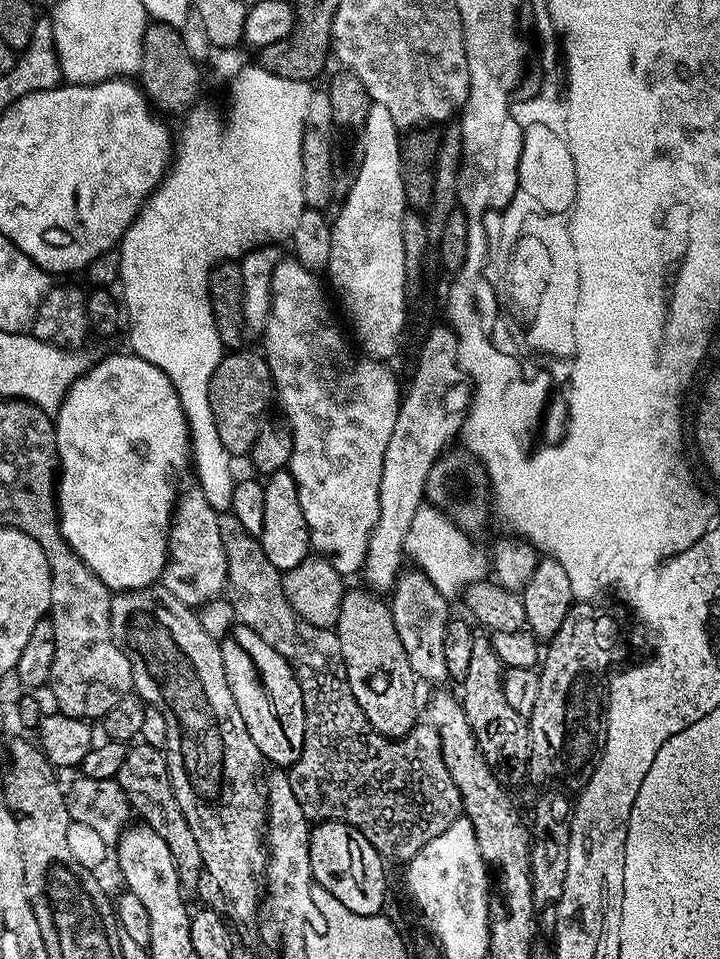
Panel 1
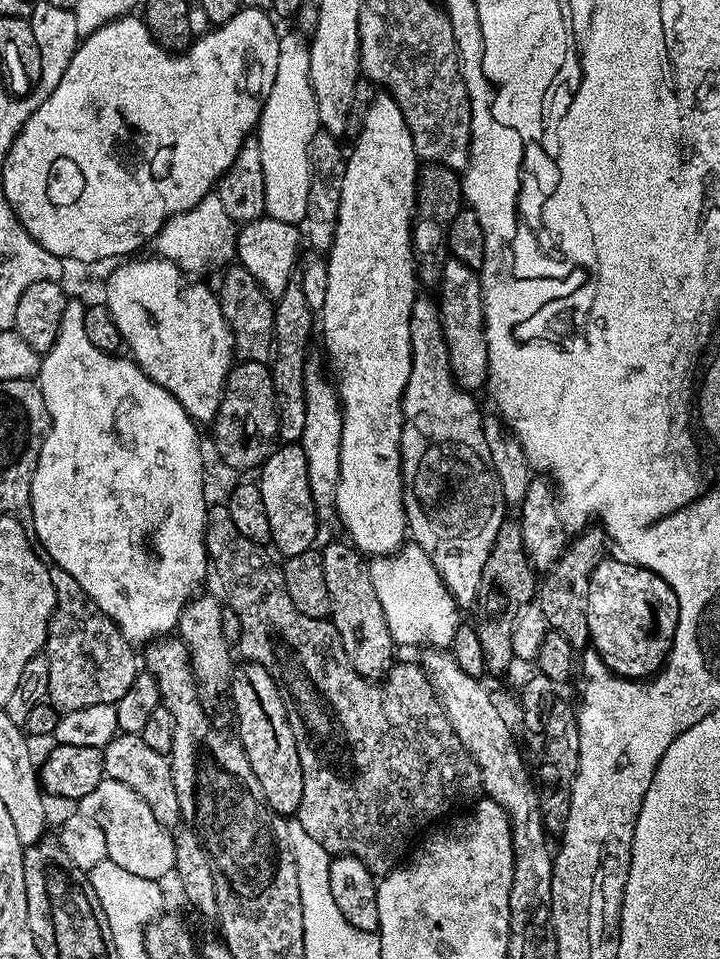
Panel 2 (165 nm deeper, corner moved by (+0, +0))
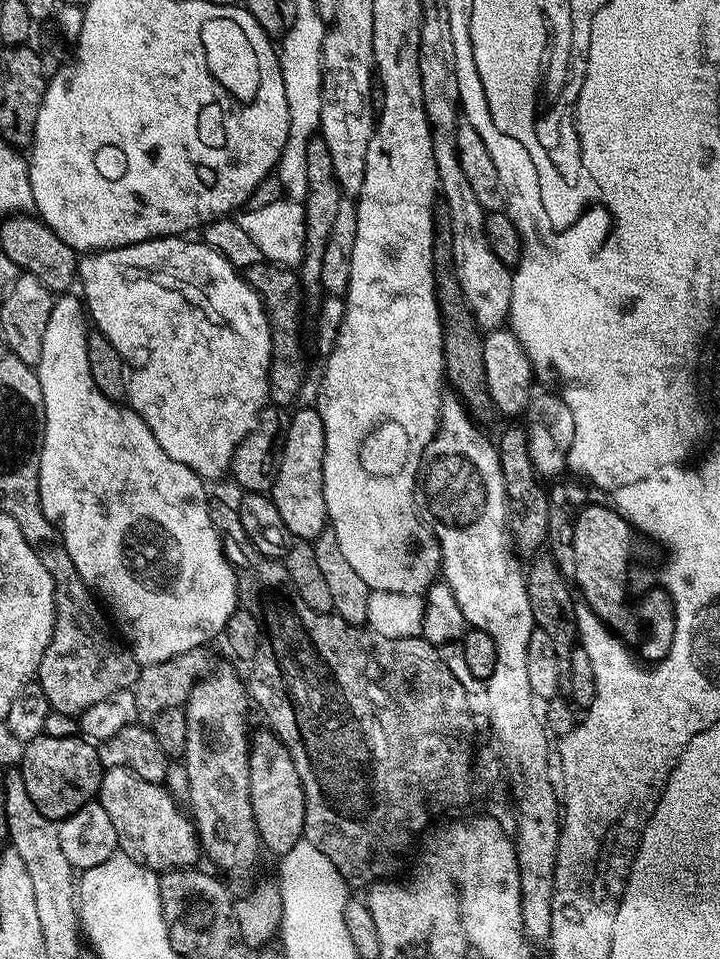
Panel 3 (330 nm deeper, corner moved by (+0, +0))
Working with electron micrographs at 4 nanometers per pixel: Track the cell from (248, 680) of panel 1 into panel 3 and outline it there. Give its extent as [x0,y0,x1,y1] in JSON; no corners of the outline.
[248,731,306,858]

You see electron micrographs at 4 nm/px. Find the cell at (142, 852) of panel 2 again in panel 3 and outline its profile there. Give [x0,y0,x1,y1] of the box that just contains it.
[98,768,202,874]

